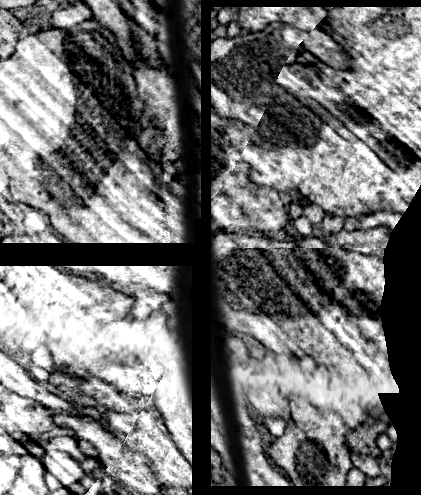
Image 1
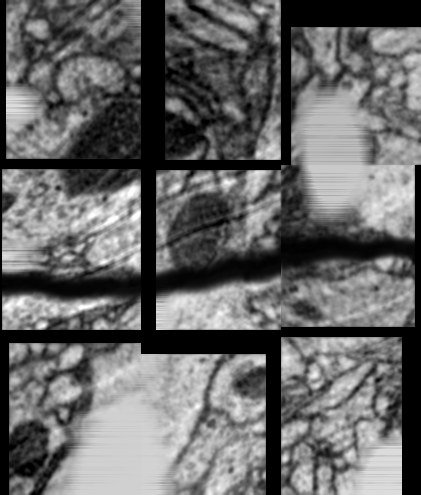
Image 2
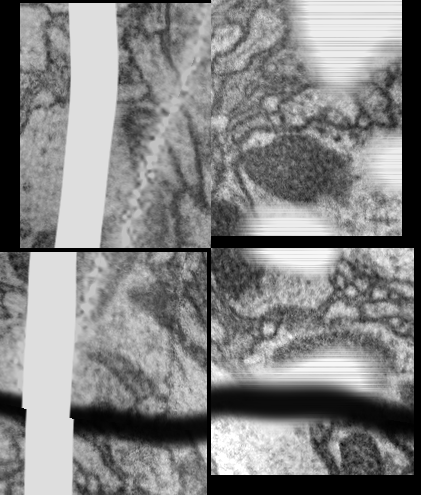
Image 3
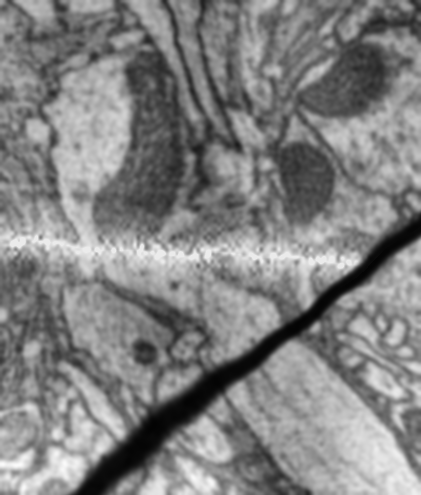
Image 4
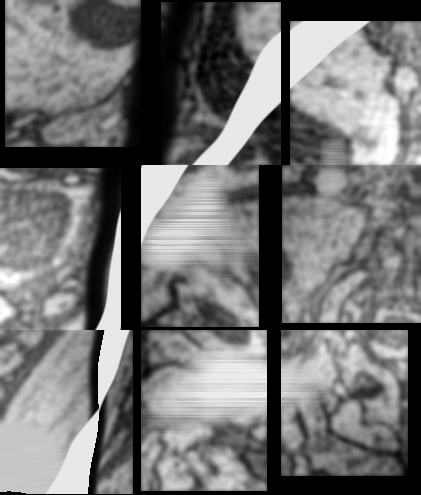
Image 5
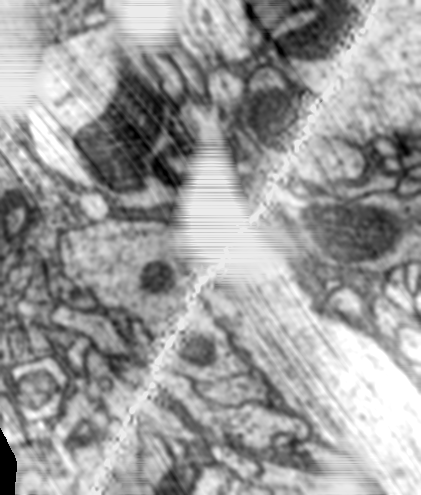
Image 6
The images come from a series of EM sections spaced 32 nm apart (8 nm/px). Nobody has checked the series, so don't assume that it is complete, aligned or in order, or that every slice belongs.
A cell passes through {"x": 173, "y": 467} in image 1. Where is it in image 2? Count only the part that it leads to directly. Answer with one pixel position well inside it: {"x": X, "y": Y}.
{"x": 216, "y": 433}

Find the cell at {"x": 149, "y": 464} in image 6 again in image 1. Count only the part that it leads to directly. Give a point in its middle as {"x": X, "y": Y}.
{"x": 61, "y": 470}

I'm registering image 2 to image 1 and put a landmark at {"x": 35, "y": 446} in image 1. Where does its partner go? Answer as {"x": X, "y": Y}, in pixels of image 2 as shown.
{"x": 320, "y": 456}

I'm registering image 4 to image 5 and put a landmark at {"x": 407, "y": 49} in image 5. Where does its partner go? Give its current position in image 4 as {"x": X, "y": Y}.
{"x": 25, "y": 101}

